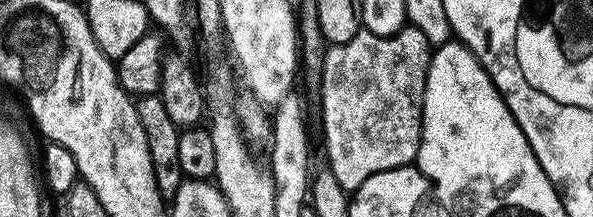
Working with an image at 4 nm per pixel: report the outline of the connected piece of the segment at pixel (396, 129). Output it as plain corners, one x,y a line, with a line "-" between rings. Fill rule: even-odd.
405,25
397,35
375,35
361,29
350,41
329,46
324,53
324,68
322,69
322,85
318,92
320,98
320,109
324,113
324,141
328,145
327,170
334,173
338,185
349,193
355,193
359,187
374,173
382,173
386,169
409,166
419,156
420,134
424,128
424,86
428,80
428,65
430,62
430,45
422,33
422,29

